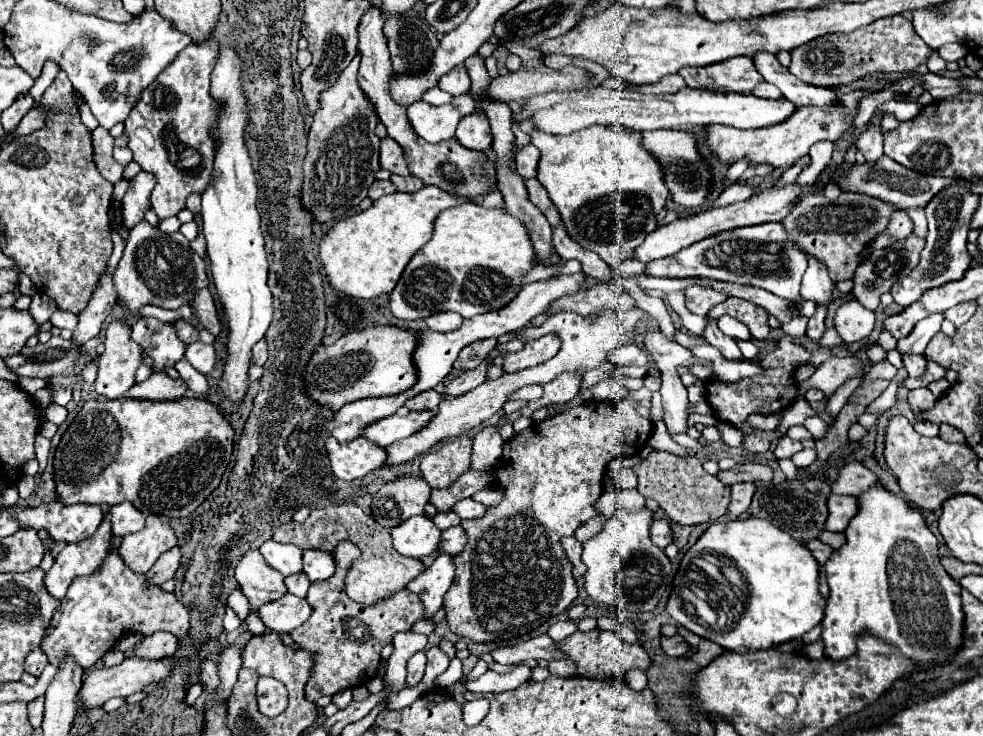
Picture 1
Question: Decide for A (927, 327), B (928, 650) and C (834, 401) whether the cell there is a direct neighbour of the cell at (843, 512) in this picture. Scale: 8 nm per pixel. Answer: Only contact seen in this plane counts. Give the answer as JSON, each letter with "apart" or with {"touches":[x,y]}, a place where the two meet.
{"A":"apart","B":{"touches":[855,514]},"C":"apart"}

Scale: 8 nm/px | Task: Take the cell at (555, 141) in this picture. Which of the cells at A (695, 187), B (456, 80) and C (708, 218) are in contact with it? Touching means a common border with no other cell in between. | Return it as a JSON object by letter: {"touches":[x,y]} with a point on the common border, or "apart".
{"A":{"touches":[658,162]},"B":"apart","C":{"touches":[644,240]}}

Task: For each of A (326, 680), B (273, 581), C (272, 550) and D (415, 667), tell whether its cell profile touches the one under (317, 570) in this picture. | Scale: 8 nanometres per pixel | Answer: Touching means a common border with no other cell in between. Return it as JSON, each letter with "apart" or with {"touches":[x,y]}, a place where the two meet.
{"A":{"touches":[329,576]},"B":"apart","C":{"touches":[301,560]},"D":"apart"}

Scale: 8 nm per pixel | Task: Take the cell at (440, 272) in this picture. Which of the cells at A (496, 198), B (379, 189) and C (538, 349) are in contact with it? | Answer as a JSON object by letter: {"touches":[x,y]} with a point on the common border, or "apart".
{"A":{"touches":[489,208]},"B":"apart","C":"apart"}

